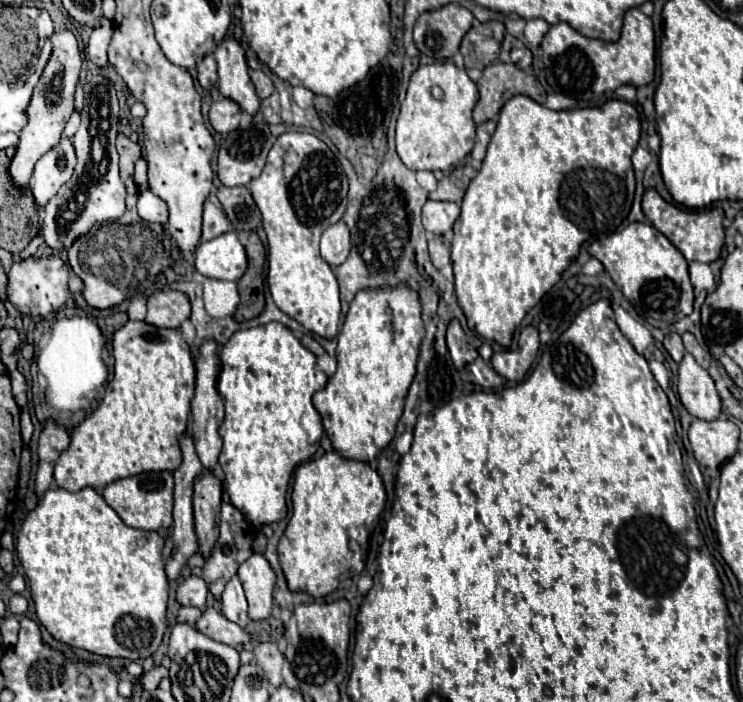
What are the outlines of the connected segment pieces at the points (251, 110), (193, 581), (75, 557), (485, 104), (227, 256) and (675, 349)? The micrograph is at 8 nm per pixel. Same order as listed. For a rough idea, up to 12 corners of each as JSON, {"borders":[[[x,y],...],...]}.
{"borders":[[[224,39],[214,51],[218,91],[248,115],[260,99],[242,47]],[[190,575],[178,585],[180,605],[204,609],[206,581]],[[84,487],[44,493],[16,556],[48,633],[142,661],[164,539]],[[492,63],[476,83],[474,121],[494,119],[512,95],[546,103],[540,81],[514,63]],[[234,231],[202,241],[196,269],[238,281],[248,267]],[[678,333],[664,337],[670,357],[680,363],[684,357],[682,337]]]}

